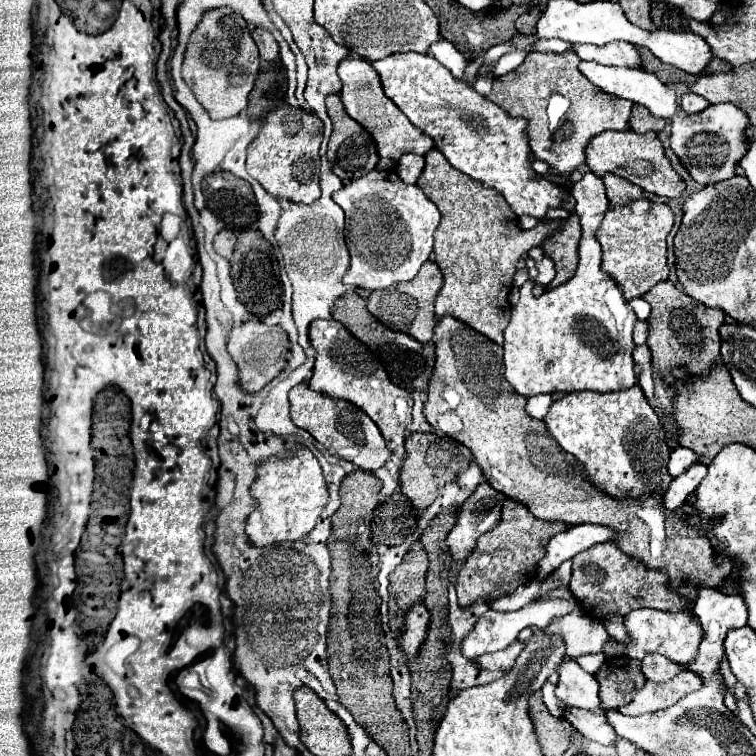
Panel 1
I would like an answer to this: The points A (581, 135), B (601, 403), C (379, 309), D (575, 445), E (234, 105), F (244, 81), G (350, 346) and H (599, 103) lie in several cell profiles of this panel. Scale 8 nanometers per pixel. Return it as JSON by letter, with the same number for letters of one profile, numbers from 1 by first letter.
{"A":1,"B":2,"C":3,"D":2,"E":4,"F":4,"G":5,"H":1}

